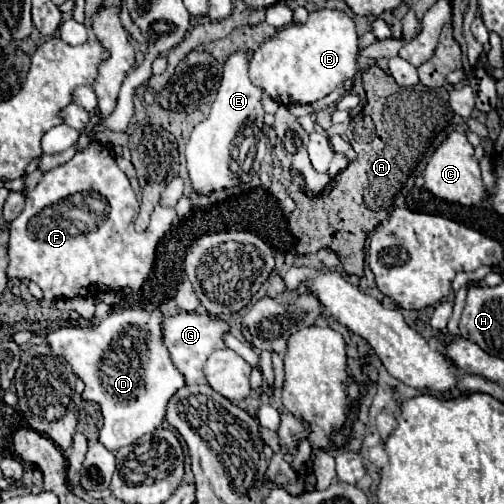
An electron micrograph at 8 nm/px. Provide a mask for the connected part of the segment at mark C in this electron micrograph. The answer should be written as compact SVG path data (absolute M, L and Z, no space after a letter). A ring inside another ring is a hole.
M450 132L446 142L442 142L430 156L424 168L424 186L442 200L458 202L462 206L474 206L484 200L484 184L480 176L478 160L474 158L474 146L466 140L464 132Z

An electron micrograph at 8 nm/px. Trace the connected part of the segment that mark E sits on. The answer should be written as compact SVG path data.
M234 52L224 64L224 78L216 96L216 102L210 108L210 116L194 126L190 140L186 144L186 168L190 176L190 186L196 194L212 194L216 190L232 188L240 184L244 170L240 170L232 158L232 148L236 136L248 124L264 124L264 110L260 106L262 90L256 88L248 78L248 58L246 52Z

